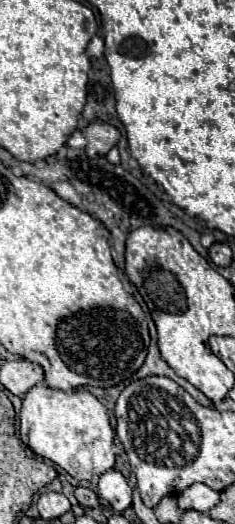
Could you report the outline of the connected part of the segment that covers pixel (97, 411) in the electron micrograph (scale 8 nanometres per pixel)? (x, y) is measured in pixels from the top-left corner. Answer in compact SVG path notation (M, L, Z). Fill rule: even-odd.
M32 386L20 410L20 438L38 456L52 460L76 480L90 480L114 466L114 432L106 408L88 390L62 392Z

